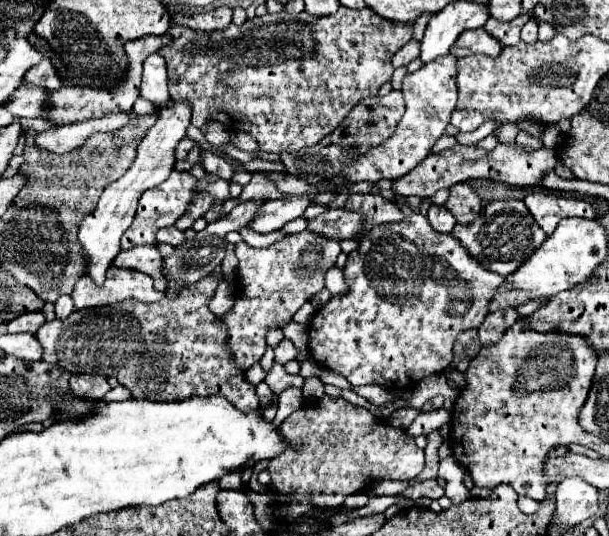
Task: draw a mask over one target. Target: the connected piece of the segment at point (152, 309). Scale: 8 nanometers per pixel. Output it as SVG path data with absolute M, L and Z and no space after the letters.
M211 274L203 280L199 280L193 286L187 286L179 300L163 300L155 304L135 304L131 308L123 308L119 312L119 318L115 318L115 324L109 324L109 306L93 308L93 310L79 310L71 312L69 318L51 320L45 322L37 332L35 338L43 346L43 358L49 364L59 364L67 368L73 374L103 374L103 376L115 376L119 384L131 390L133 398L139 400L179 400L189 396L213 396L221 394L229 398L231 404L235 404L241 412L255 412L259 408L259 400L255 394L255 388L245 382L243 372L235 366L231 354L227 358L227 328L225 324L209 312L207 304L213 298L213 292L217 288L219 280L215 280Z

